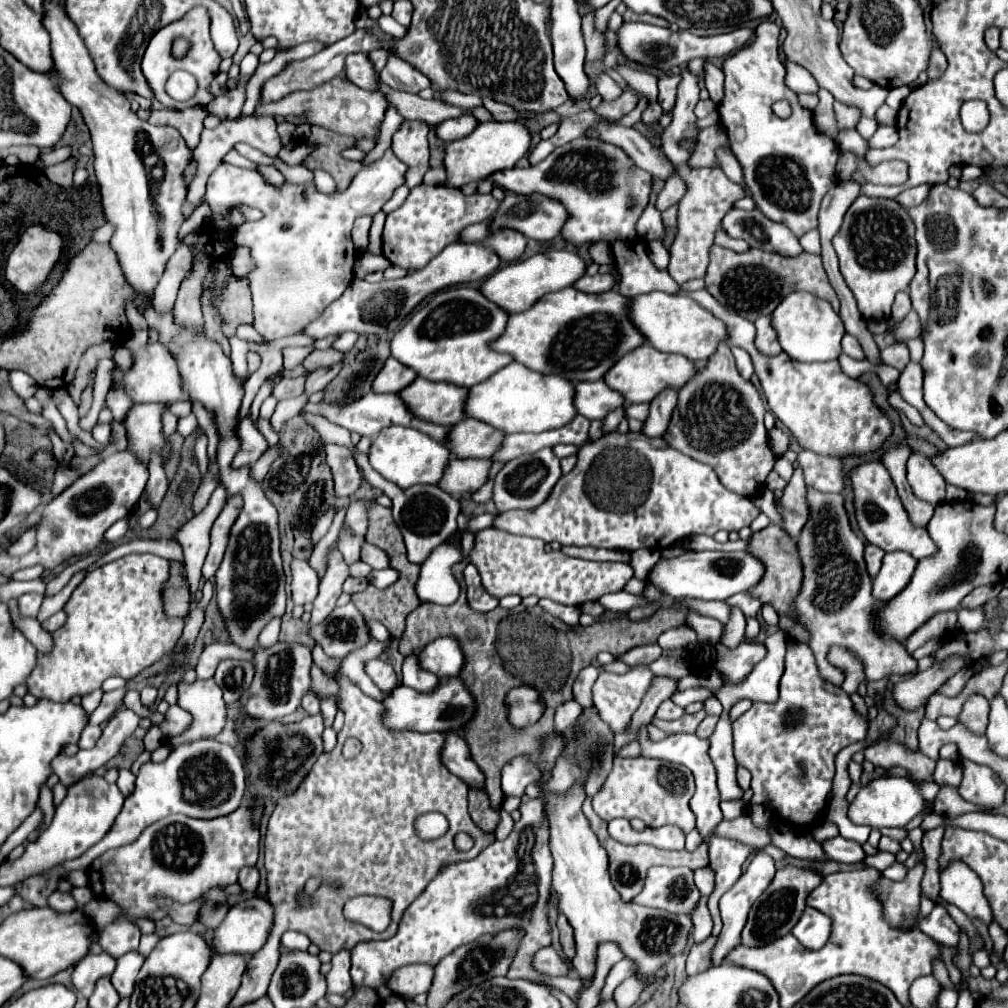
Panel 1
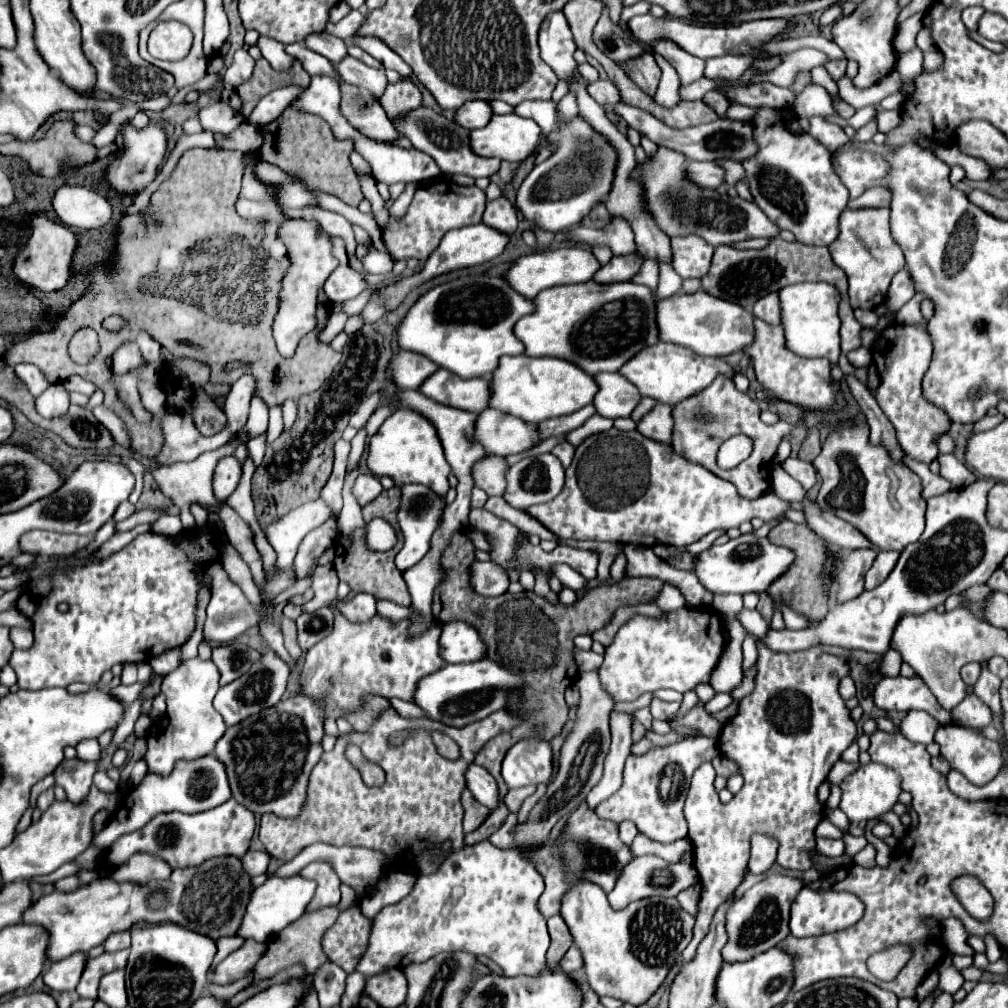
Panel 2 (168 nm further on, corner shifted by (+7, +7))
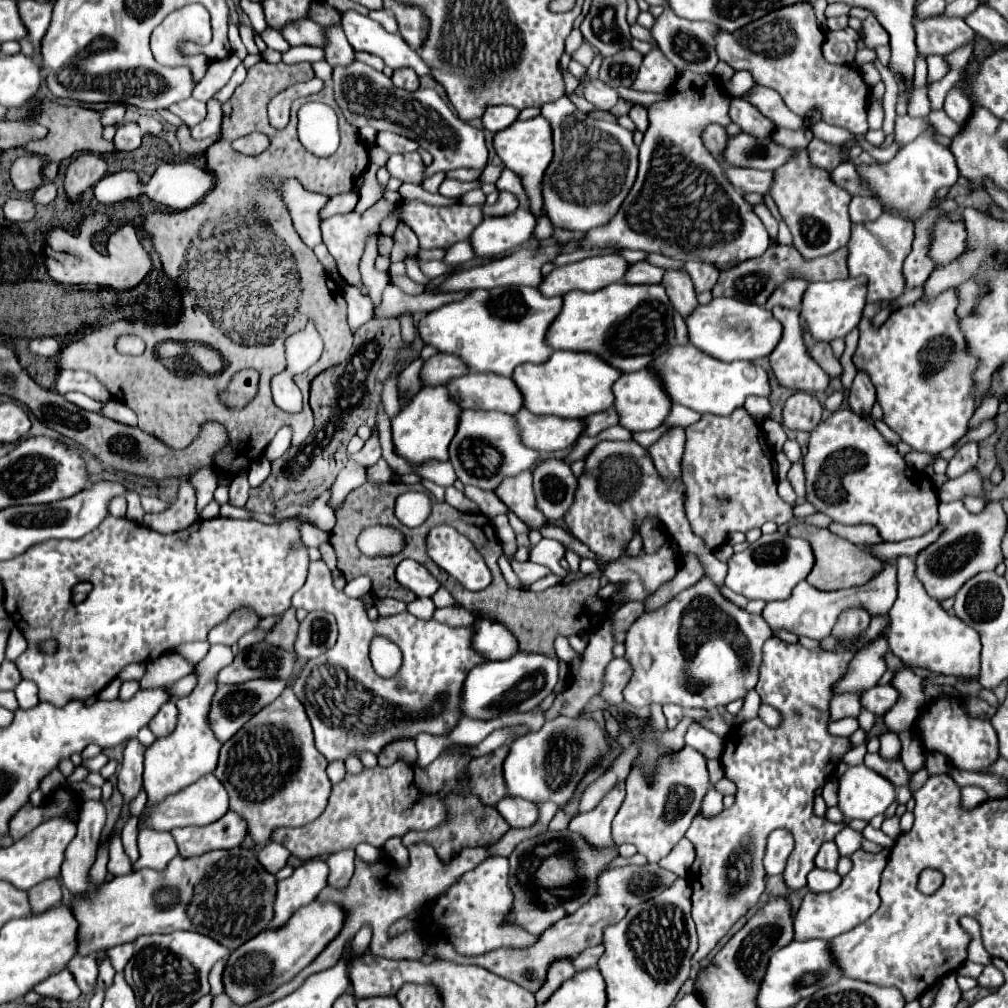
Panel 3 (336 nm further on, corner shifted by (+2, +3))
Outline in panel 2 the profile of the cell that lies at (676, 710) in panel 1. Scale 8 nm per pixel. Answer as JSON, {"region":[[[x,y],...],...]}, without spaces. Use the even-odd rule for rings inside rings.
{"region":[[[652,700],[650,704],[650,710],[652,710],[652,716],[656,720],[670,720],[680,708],[680,702],[662,702],[662,700]]]}

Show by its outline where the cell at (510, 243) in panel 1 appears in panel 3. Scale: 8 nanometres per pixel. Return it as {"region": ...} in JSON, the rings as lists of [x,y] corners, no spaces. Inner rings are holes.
{"region":[[[499,192],[499,200],[485,210],[485,216],[509,216],[519,208],[519,202],[509,192]]]}

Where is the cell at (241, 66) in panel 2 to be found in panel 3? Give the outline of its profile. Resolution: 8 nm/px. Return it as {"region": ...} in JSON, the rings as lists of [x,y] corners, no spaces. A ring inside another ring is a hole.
{"region":[[[239,26],[239,32],[241,32],[241,40],[243,40],[247,52],[249,54],[259,54],[259,50],[257,50],[257,46],[253,42],[253,30],[247,28],[247,26]]]}

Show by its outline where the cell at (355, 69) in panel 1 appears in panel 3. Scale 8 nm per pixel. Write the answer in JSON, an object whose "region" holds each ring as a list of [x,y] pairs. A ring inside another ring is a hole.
{"region":[[[299,20],[295,24],[289,24],[289,28],[283,28],[281,34],[291,46],[305,44],[305,46],[325,48],[325,44],[327,44],[325,28],[313,20]]]}

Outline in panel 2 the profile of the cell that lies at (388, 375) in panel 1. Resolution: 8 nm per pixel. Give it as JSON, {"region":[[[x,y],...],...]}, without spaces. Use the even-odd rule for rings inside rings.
{"region":[[[400,352],[396,358],[390,360],[388,376],[398,384],[400,390],[412,388],[418,390],[422,382],[436,372],[436,364],[424,360],[424,356],[416,352]]]}

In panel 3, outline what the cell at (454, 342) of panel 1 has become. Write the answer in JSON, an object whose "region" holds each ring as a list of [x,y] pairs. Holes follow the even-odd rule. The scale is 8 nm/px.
{"region":[[[503,286],[491,290],[471,290],[463,300],[449,302],[427,312],[417,326],[423,344],[443,354],[453,354],[473,372],[493,372],[511,376],[515,366],[523,362],[545,362],[551,348],[545,344],[545,330],[561,310],[561,296],[545,298],[537,288]]]}

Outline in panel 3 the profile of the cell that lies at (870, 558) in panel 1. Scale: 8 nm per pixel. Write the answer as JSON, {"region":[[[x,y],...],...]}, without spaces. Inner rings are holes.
{"region":[[[853,606],[847,608],[839,614],[839,620],[833,628],[833,636],[845,636],[845,640],[849,640],[849,636],[859,636],[869,624],[869,612],[861,606]]]}

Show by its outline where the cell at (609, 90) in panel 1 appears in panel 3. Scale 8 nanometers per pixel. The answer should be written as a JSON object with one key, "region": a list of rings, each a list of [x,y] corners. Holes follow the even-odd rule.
{"region":[[[584,42],[583,45],[575,51],[575,54],[573,54],[573,58],[575,58],[575,60],[579,60],[579,62],[581,62],[581,64],[586,68],[592,63],[594,57],[595,51],[586,42]]]}

